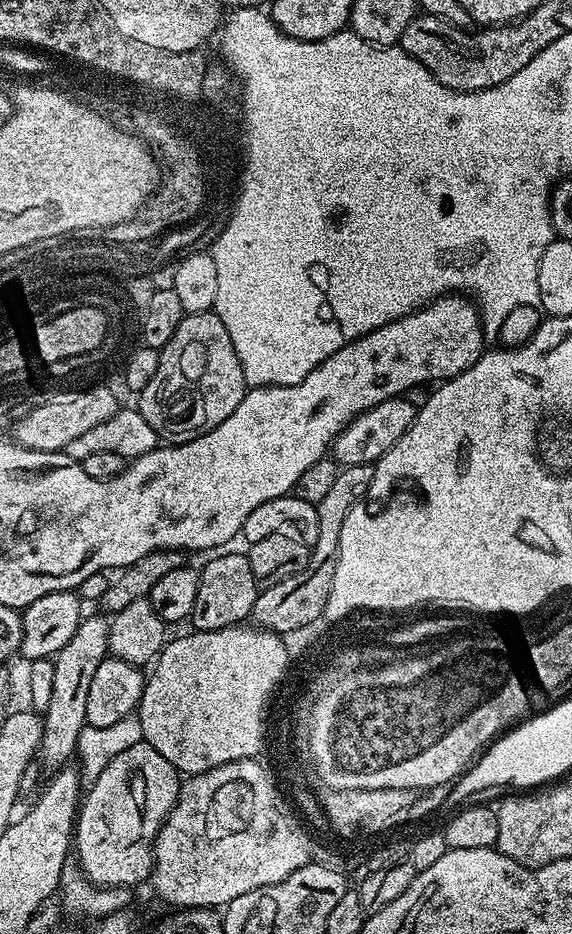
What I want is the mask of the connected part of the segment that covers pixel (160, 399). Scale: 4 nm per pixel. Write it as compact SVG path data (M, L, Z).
M215 311L185 315L178 330L174 330L174 338L159 349L159 354L154 378L138 394L138 411L150 422L157 437L191 438L234 414L246 391L244 367Z

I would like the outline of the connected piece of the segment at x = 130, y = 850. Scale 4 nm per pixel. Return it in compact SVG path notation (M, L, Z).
M141 742L122 750L96 781L87 789L78 808L78 817L74 823L74 856L80 859L79 871L93 884L105 888L128 888L140 884L152 875L152 861L156 847L156 836L164 819L176 804L182 783L181 773L151 743Z

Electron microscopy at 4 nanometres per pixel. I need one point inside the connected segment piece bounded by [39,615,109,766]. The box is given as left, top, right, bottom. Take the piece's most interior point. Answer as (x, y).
(75, 665)

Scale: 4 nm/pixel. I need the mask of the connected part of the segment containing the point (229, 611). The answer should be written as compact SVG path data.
M232 550L213 555L216 557L205 568L199 569L198 598L190 617L191 627L197 632L220 632L223 628L247 621L252 615L252 607L258 595L258 581L254 578L254 570L250 570L250 562L243 551L228 551Z

